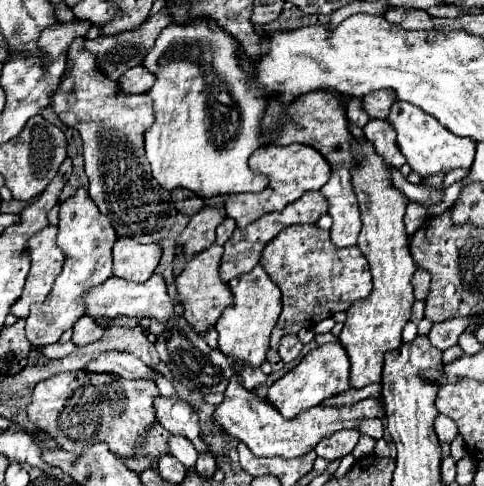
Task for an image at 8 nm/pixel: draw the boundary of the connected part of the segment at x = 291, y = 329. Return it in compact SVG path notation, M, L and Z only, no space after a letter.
M299 224L299 226L289 226L289 228L281 230L265 246L265 250L261 254L261 266L269 272L271 280L283 292L283 312L279 316L277 326L273 328L273 334L271 334L273 350L277 350L277 344L285 334L297 334L303 326L309 328L309 326L325 320L325 318L331 318L335 312L349 310L353 302L365 300L371 294L371 288L373 288L369 264L367 264L365 256L361 254L359 246L343 248L343 250L333 246L329 230L321 230L317 224Z

